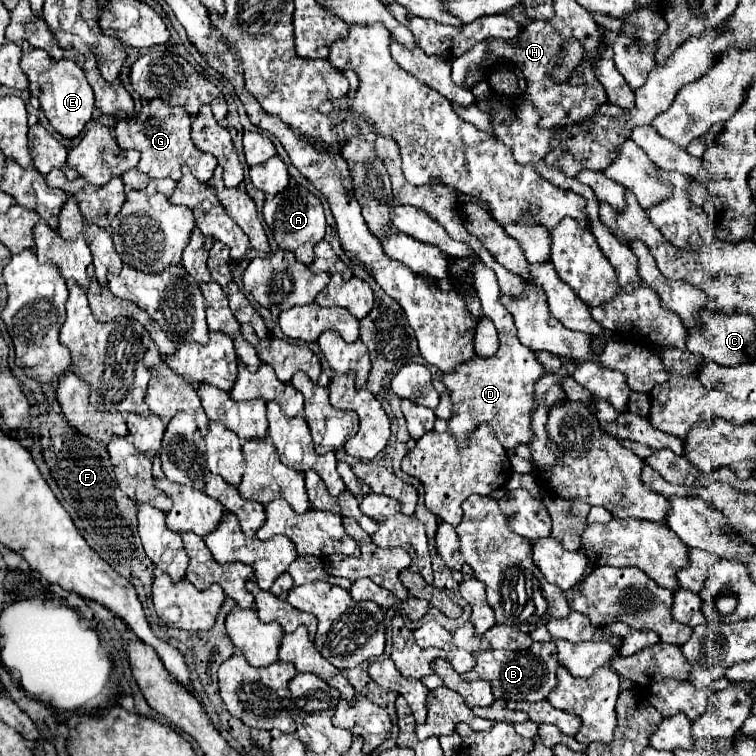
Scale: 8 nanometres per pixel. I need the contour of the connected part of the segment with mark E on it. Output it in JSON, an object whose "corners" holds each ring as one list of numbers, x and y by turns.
{"corners":[[23,43,21,47,23,47,21,69,27,75,29,91,33,97,39,99,45,117,55,127,55,131,61,133,63,137,67,139,79,137,85,125,91,121,91,115,95,111,93,91,85,79,83,69,77,63,67,61,67,59,55,63,43,49,33,49,29,43]]}

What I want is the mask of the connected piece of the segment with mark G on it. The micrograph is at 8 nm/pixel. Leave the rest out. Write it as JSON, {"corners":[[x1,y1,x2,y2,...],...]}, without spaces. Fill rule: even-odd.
{"corners":[[153,99,149,101,139,117,121,119,115,127,115,139,121,149,137,149,141,153,141,161,137,169,151,179,171,177,173,181,181,179,181,167,187,165,191,173,201,181,207,183,213,177,217,167,217,159,193,147,191,143,191,117,183,111,183,107,167,107,167,103]]}

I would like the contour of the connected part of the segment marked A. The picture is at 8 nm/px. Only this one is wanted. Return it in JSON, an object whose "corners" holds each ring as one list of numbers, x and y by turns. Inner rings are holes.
{"corners":[[291,183,285,191,281,191,279,195,273,195,265,201,263,207,263,217,267,227,273,231,273,237,279,245,279,249,283,251,291,251,295,253,297,261,311,265,315,255,313,255,313,247,323,239,325,235,325,213,323,213,323,205,321,201,309,193,307,189]]}

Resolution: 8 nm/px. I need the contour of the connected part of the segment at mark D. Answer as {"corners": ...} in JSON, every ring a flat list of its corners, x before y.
{"corners":[[483,263,475,265,475,291,481,301,481,311,489,317,499,333,499,349,493,357,473,357,459,365,451,373,443,373,441,381,451,393,453,417,447,421,449,433,457,439,459,449,467,447,467,439,481,425,487,423,503,449,513,455,521,443,531,443,535,437,531,431,531,413,535,411,535,383,543,377,543,367,535,359,535,353,523,347,517,339,517,331,511,313,499,303,499,287,495,287,495,273]]}

